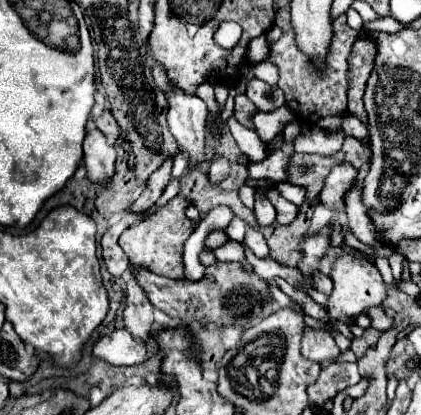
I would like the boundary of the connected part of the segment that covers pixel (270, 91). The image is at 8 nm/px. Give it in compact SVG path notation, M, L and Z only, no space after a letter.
M251 79L245 95L257 105L259 111L273 111L275 107L285 105L285 93L277 85L269 85L261 79Z

